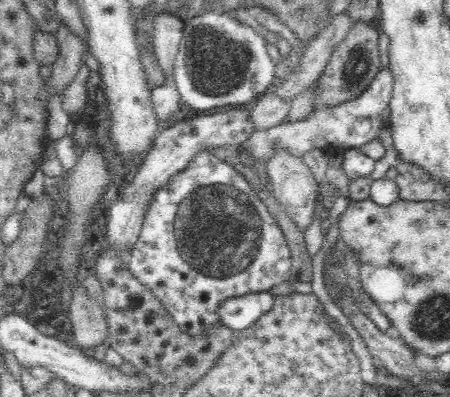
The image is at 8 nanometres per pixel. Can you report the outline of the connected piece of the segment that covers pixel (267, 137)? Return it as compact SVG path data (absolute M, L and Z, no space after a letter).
M381 68L373 82L362 92L360 97L346 100L335 106L318 106L304 119L295 122L282 122L268 129L256 129L240 149L246 149L254 157L267 163L267 159L278 149L284 148L294 156L303 157L314 148L347 150L376 139L382 127L382 111L389 106L394 85L394 76L390 68Z

